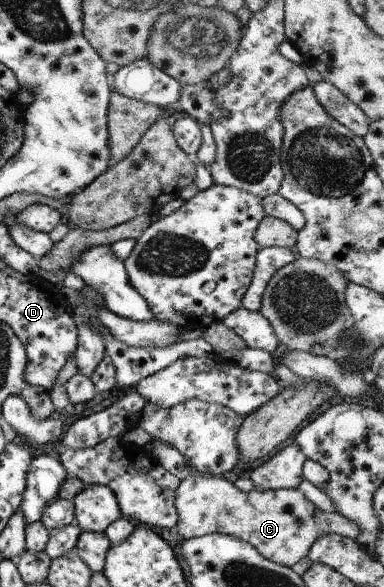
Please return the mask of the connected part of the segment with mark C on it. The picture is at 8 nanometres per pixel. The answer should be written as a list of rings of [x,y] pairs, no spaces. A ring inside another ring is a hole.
[[[195,471],[179,481],[174,506],[176,531],[183,540],[214,532],[233,536],[248,543],[266,560],[288,568],[307,558],[318,537],[333,534],[355,539],[359,533],[355,524],[342,515],[317,509],[297,488],[265,491],[254,488],[244,493],[220,476],[202,475]]]

